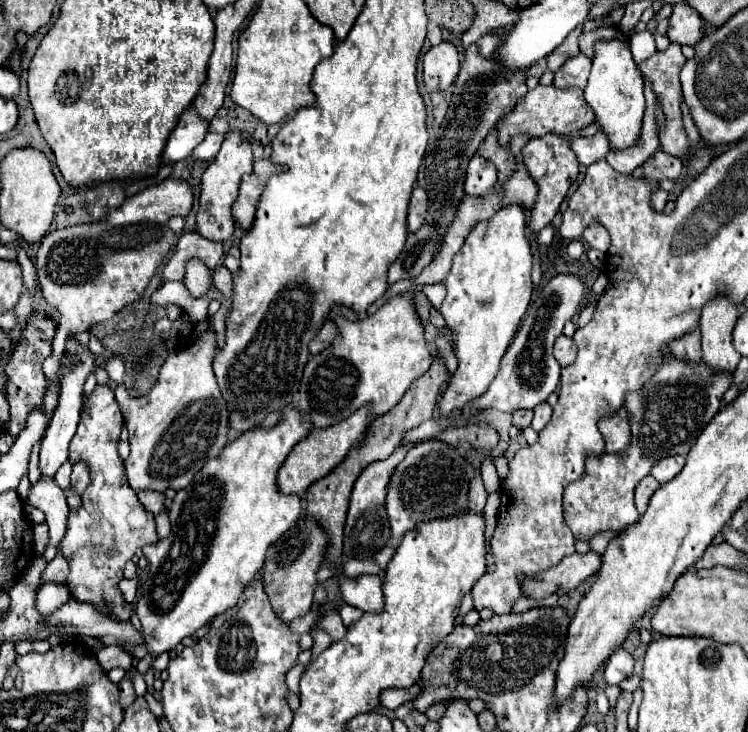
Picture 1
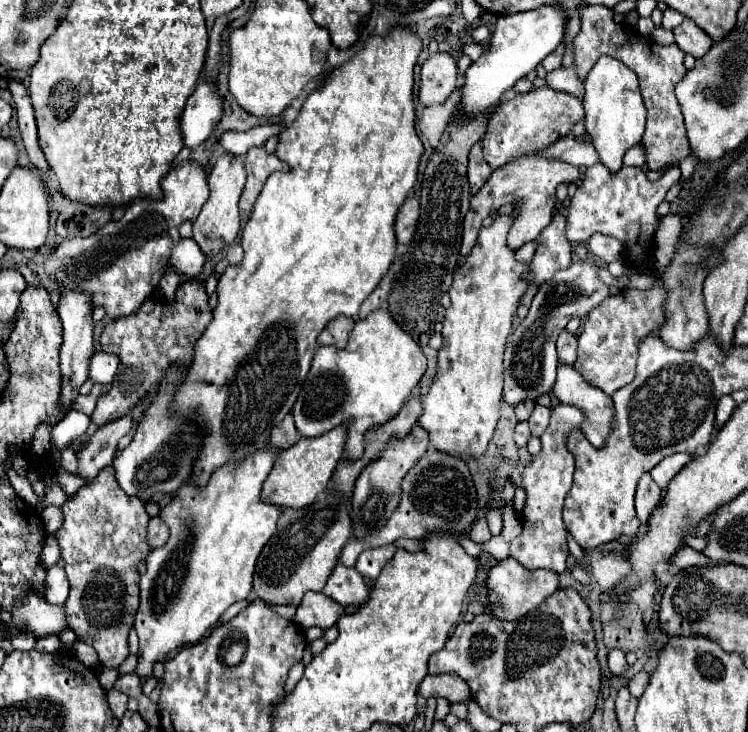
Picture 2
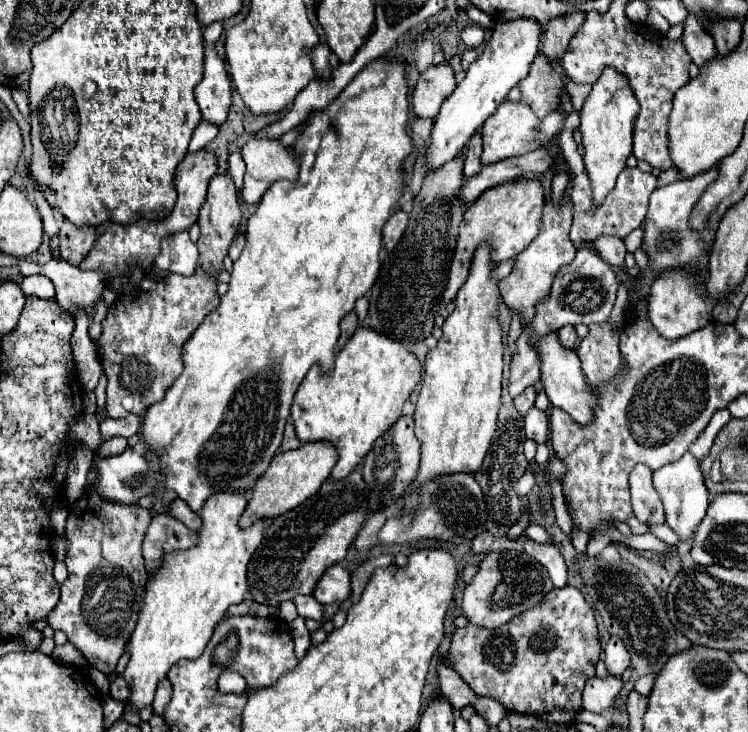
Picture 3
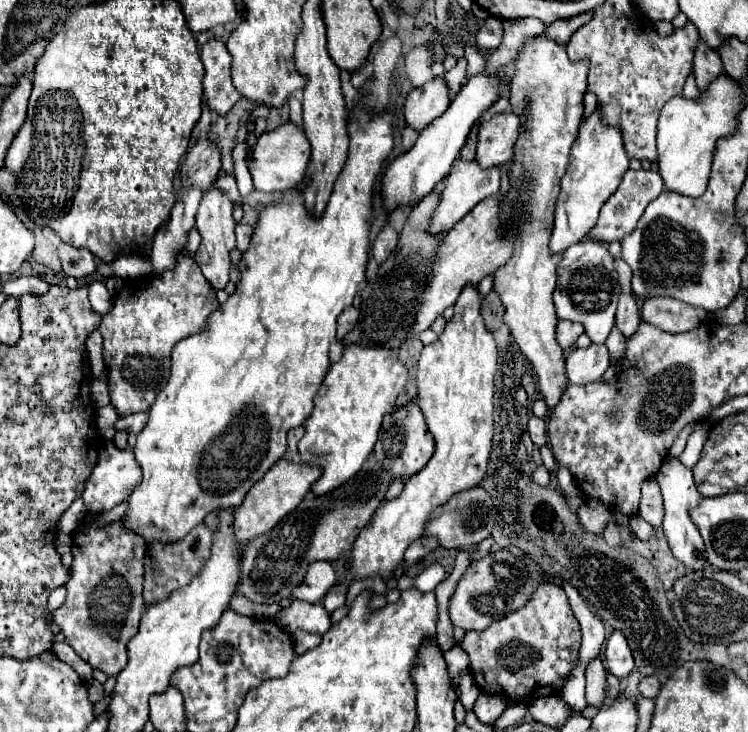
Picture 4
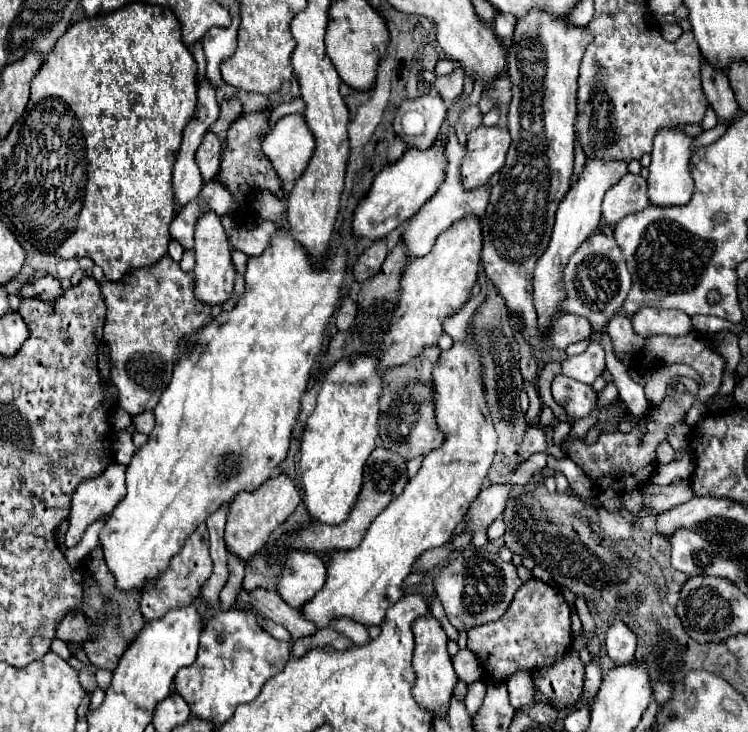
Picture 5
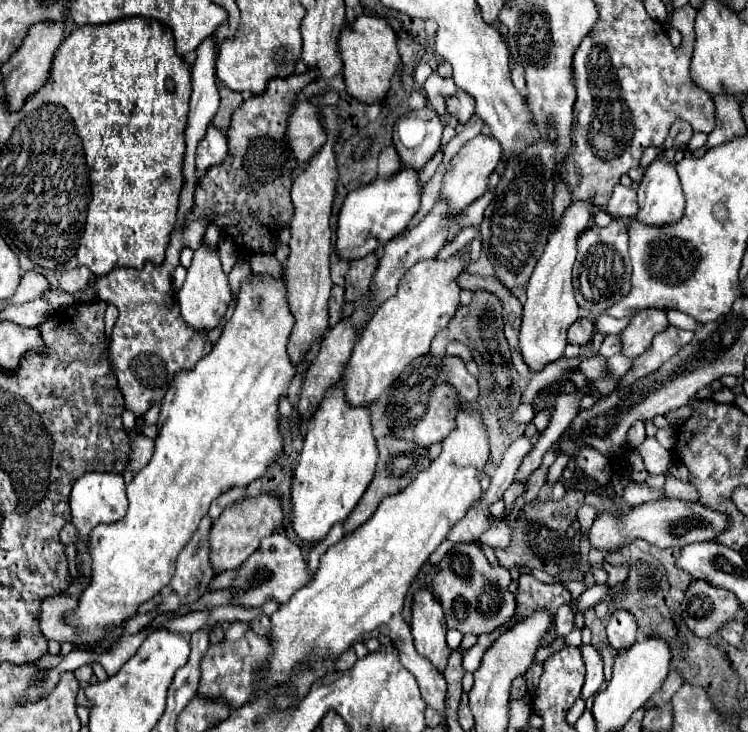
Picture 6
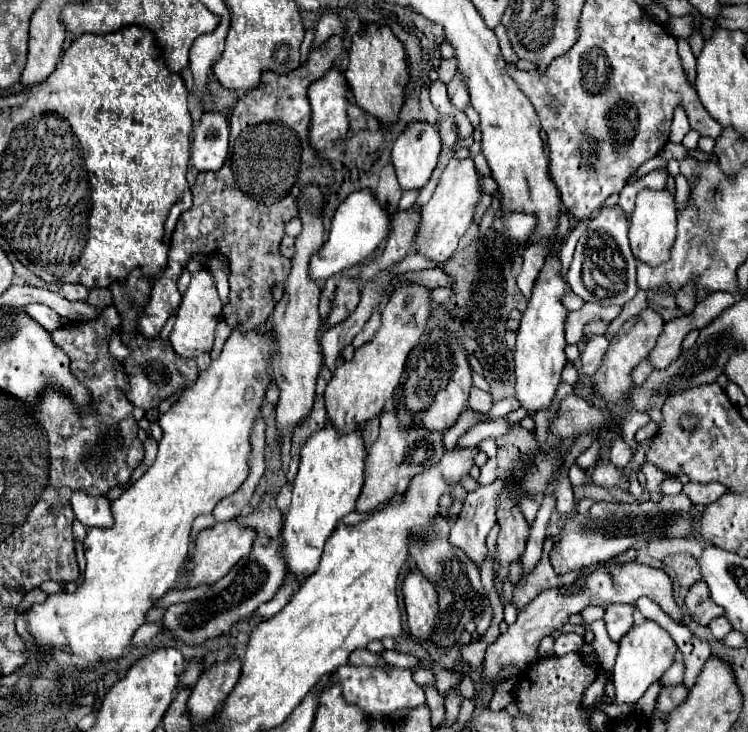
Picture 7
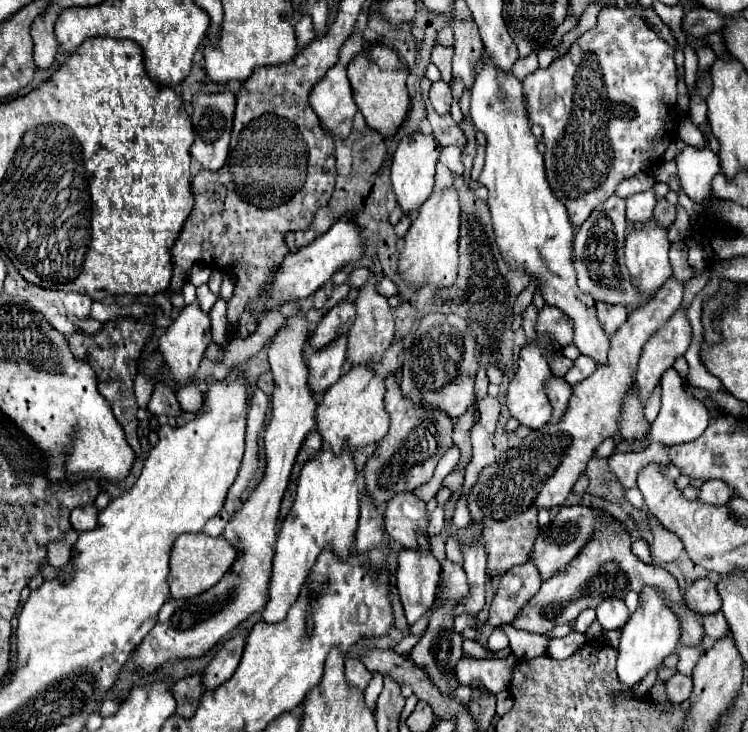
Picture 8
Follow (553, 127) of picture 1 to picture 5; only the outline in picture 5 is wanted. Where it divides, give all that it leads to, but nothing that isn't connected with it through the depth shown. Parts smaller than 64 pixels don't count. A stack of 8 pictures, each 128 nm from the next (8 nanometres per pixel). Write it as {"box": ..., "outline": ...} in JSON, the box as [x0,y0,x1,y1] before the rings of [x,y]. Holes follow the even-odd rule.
{"box":[460,126,510,190],"outline":[[[498,126],[476,128],[468,134],[466,156],[460,164],[460,176],[464,190],[480,188],[488,178],[504,166],[506,152],[510,148],[510,134]]]}

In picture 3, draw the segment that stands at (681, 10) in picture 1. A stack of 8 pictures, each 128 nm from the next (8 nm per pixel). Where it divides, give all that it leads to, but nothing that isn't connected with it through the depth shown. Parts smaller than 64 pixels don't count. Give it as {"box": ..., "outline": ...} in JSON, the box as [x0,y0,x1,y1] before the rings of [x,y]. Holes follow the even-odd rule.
{"box":[682,16,716,68],"outline":[[[694,16],[686,18],[686,28],[684,28],[682,40],[684,40],[684,46],[686,46],[688,54],[692,56],[692,62],[698,68],[702,68],[712,56],[716,56],[712,36],[708,34],[708,30]]]}

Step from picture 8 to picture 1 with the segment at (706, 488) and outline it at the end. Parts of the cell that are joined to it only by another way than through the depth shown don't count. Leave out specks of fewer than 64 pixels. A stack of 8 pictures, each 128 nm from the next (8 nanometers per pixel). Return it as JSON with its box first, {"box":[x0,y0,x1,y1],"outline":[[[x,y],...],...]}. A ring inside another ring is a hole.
{"box":[636,476,660,514],"outline":[[[646,476],[640,480],[640,484],[636,486],[636,508],[638,508],[638,514],[644,514],[646,508],[648,508],[648,502],[652,498],[652,494],[660,488],[660,482],[652,476]]]}

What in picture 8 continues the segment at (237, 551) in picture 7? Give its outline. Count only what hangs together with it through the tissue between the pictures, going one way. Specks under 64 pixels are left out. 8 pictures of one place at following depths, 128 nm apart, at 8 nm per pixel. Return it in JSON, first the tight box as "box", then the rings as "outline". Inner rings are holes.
{"box":[168,534,236,600],"outline":[[[182,534],[174,542],[172,548],[172,558],[170,558],[170,574],[168,574],[168,586],[170,586],[170,596],[180,600],[180,598],[192,598],[198,596],[200,592],[206,592],[222,576],[228,572],[236,558],[234,548],[226,542],[224,536],[212,538],[208,534]]]}

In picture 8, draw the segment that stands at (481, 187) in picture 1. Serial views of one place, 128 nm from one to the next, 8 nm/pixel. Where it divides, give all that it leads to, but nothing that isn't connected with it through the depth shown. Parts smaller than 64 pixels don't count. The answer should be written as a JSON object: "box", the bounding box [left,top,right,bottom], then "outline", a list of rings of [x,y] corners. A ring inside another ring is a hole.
{"box":[452,18,484,88],"outline":[[[454,18],[452,22],[454,30],[454,62],[452,62],[452,72],[460,76],[466,84],[466,88],[474,82],[472,78],[472,68],[476,60],[484,54],[482,40],[478,36],[476,22],[472,18]]]}

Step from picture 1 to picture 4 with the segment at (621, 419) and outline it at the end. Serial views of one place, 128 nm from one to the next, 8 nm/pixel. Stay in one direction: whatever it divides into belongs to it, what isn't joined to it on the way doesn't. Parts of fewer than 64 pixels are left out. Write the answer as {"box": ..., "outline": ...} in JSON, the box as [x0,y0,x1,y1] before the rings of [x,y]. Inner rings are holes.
{"box":[494,36,588,410],"outline":[[[536,36],[524,40],[522,48],[516,56],[516,72],[510,78],[510,112],[520,116],[520,136],[514,144],[514,158],[512,168],[508,172],[510,178],[510,190],[504,194],[502,206],[500,206],[500,224],[502,234],[512,242],[514,252],[510,260],[498,268],[494,278],[494,292],[500,296],[506,314],[504,322],[508,324],[516,344],[524,352],[524,356],[534,364],[540,392],[544,394],[544,400],[550,410],[560,402],[562,390],[568,384],[566,378],[566,358],[562,348],[556,344],[556,310],[552,302],[552,292],[556,288],[556,266],[562,258],[562,254],[552,256],[548,242],[550,232],[554,228],[554,208],[560,194],[560,180],[568,168],[570,160],[570,148],[578,136],[578,126],[582,122],[584,112],[584,92],[586,92],[586,74],[588,74],[588,60],[582,58],[578,62],[570,62],[566,54],[566,44],[558,44],[550,40],[548,36]]]}

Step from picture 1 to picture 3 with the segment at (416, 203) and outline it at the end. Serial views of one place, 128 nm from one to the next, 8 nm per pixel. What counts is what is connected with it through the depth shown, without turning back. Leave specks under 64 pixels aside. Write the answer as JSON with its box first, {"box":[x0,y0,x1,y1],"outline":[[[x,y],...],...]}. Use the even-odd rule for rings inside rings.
{"box":[382,210,408,250],"outline":[[[402,210],[394,212],[394,214],[388,218],[388,222],[384,224],[384,230],[382,230],[384,248],[386,248],[386,250],[392,250],[392,248],[398,244],[398,240],[400,240],[402,234],[404,234],[406,224],[408,224],[408,214],[402,212]]]}

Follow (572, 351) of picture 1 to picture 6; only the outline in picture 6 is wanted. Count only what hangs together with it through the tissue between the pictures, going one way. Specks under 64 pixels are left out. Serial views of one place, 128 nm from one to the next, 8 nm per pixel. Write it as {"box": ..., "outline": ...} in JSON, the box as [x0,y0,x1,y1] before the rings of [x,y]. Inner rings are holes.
{"box":[568,318,594,346],"outline":[[[578,318],[570,328],[568,328],[568,344],[578,344],[578,346],[584,346],[584,344],[590,344],[592,342],[592,336],[594,336],[594,322],[592,318]]]}

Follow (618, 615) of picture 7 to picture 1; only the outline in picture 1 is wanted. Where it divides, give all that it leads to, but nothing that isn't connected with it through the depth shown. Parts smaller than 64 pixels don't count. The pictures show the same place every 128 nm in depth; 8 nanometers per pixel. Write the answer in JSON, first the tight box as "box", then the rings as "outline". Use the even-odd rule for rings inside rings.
{"box":[604,648,634,684],"outline":[[[616,648],[604,666],[604,678],[608,684],[620,684],[628,676],[632,676],[632,668],[634,668],[632,654],[626,652],[624,648]]]}

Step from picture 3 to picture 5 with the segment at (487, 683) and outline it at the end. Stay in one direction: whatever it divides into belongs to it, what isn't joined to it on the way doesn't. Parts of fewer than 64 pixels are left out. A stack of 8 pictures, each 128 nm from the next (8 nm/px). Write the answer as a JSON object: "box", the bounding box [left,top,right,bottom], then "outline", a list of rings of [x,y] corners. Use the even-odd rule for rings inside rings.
{"box":[468,578,572,682],"outline":[[[530,578],[522,584],[522,588],[516,592],[510,608],[506,610],[506,614],[500,620],[488,622],[484,626],[476,626],[468,632],[468,650],[472,650],[480,658],[484,678],[496,680],[496,682],[508,680],[518,670],[534,672],[534,670],[540,670],[540,668],[552,664],[554,660],[558,660],[560,656],[564,656],[570,650],[570,644],[572,644],[572,638],[570,638],[570,606],[568,606],[566,598],[562,596],[560,590],[556,590],[550,584],[536,580],[536,578]]]}

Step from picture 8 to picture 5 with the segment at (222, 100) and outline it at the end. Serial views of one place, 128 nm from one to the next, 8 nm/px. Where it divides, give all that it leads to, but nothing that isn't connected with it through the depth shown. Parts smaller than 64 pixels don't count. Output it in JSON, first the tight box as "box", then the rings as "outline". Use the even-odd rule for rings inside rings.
{"box":[196,132,222,182],"outline":[[[206,132],[198,152],[196,152],[196,162],[202,170],[202,178],[208,182],[212,180],[218,170],[220,170],[220,152],[222,152],[222,142],[218,140],[218,136],[214,132]]]}

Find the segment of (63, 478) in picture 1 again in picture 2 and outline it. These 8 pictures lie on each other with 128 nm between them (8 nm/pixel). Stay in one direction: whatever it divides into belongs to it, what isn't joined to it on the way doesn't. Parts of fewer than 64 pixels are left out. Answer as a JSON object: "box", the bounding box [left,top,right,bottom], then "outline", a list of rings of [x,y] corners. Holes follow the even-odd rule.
{"box":[60,446,80,474],"outline":[[[68,446],[68,448],[62,450],[62,454],[60,454],[60,458],[62,458],[60,466],[62,466],[64,470],[76,474],[76,470],[78,470],[78,454],[80,454],[80,448],[78,448],[78,446]]]}

